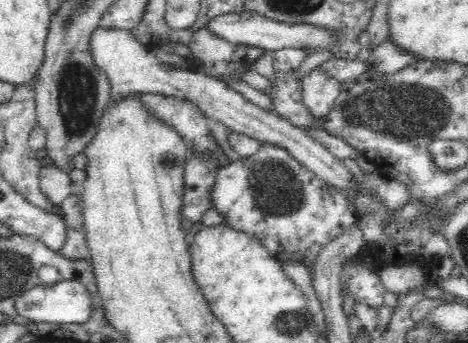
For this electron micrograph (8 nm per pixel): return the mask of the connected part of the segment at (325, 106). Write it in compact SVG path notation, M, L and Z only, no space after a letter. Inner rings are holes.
M316 67L301 79L303 85L302 102L306 110L314 116L314 121L325 122L335 99L340 93L341 83L328 76L326 70Z

